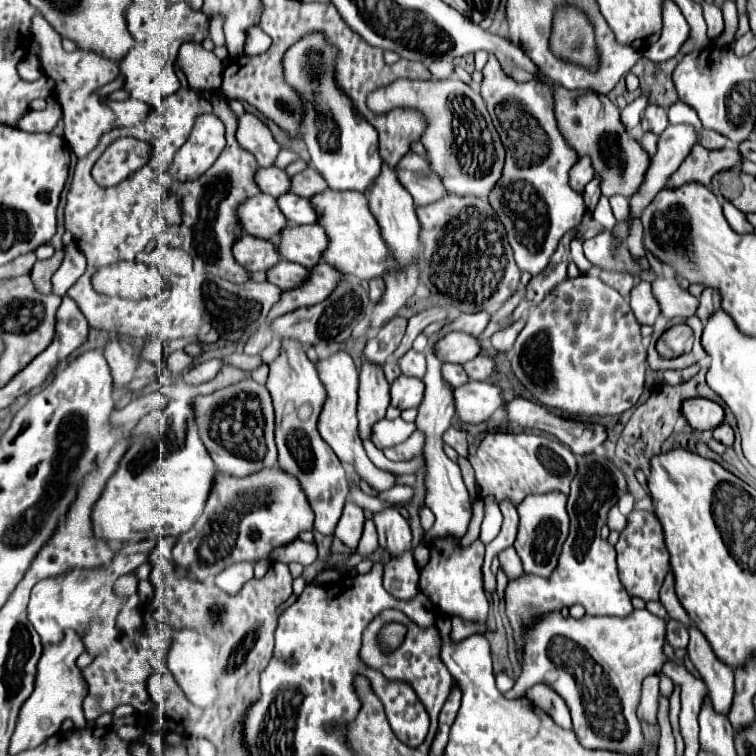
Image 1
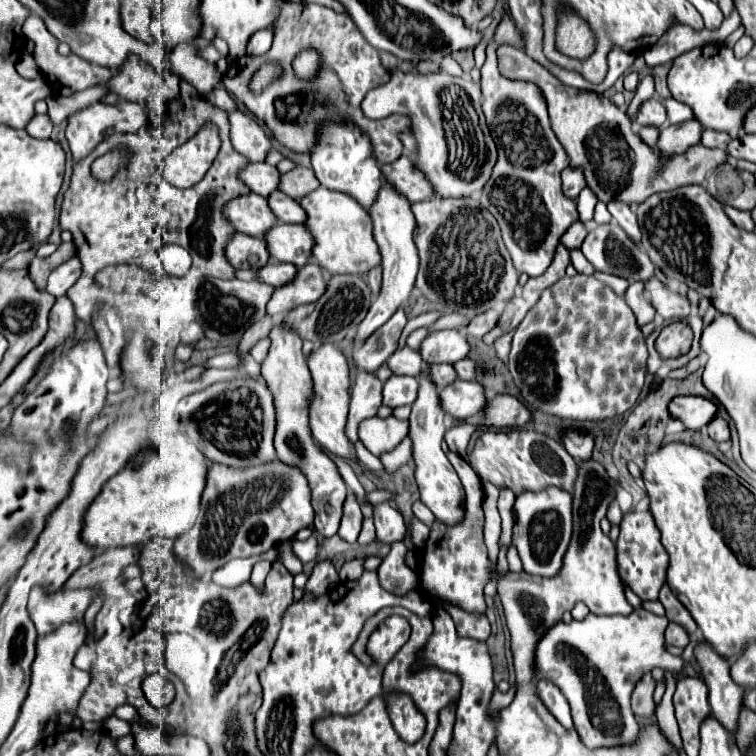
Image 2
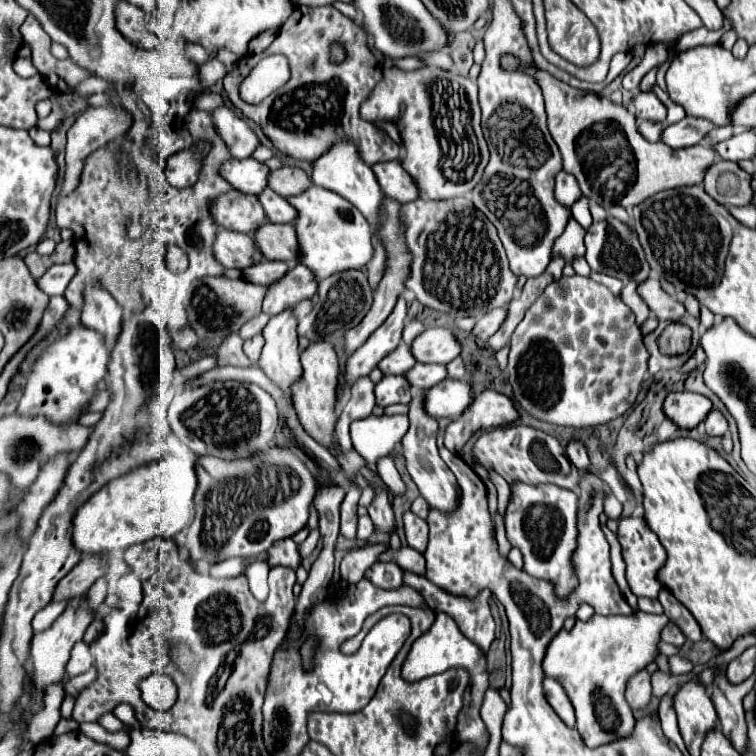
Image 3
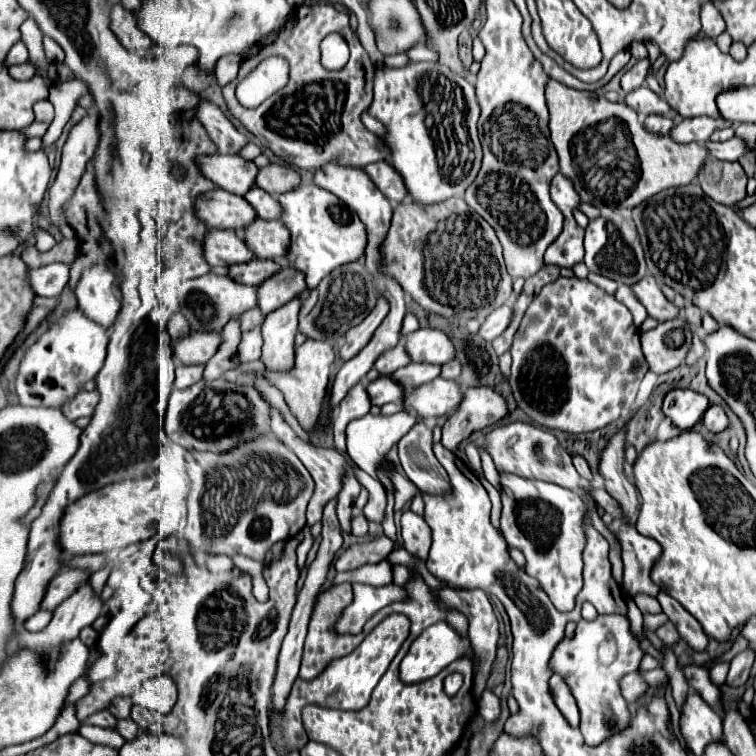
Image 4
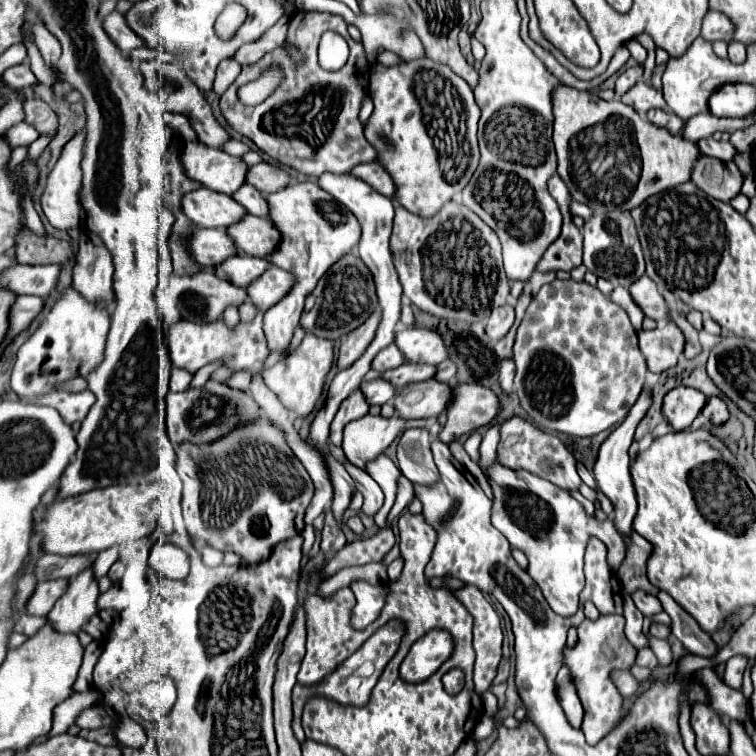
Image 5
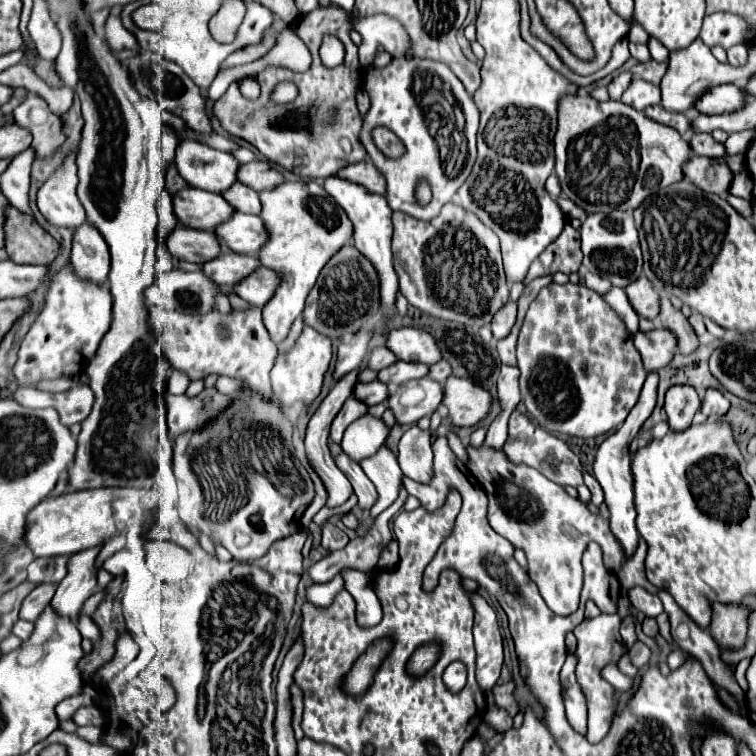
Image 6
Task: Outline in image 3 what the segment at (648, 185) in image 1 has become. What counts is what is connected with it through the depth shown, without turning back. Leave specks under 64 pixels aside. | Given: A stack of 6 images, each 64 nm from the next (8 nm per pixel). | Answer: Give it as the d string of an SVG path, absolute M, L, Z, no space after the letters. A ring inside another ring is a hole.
M684 118L672 126L666 126L662 130L662 142L668 144L670 148L686 148L686 146L694 146L698 142L704 140L706 132L710 132L714 126L708 120L700 120L700 118Z

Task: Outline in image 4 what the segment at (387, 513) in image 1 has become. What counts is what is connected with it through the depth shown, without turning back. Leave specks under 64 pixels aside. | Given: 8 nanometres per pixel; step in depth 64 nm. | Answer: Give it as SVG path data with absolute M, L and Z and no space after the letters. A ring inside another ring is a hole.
M354 466L352 470L354 470L354 476L358 478L358 482L360 482L364 488L368 488L368 492L370 492L368 504L364 506L366 518L380 524L380 522L384 520L384 516L386 516L386 502L388 502L386 492L384 492L384 486L382 486L376 478L372 478L372 476L368 476L366 472L362 472L360 468Z

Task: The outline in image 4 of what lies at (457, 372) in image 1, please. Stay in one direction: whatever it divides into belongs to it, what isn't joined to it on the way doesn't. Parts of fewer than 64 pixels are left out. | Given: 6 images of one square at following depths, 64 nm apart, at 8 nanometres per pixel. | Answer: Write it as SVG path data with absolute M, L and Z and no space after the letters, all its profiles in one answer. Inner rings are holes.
M410 362L408 366L396 370L392 374L392 378L396 382L400 382L410 392L412 388L418 388L420 384L426 384L428 380L438 378L440 376L440 370L442 368L436 366L436 364L416 364L416 362Z

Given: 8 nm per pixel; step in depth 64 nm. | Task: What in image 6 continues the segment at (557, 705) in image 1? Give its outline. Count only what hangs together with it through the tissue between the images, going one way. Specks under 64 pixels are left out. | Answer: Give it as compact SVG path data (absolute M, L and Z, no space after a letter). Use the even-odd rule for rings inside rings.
M568 654L562 672L560 672L560 682L562 682L562 696L564 696L564 706L566 706L566 718L570 722L570 726L580 732L586 734L586 698L576 682L574 676L574 666L576 666L576 658L574 654Z

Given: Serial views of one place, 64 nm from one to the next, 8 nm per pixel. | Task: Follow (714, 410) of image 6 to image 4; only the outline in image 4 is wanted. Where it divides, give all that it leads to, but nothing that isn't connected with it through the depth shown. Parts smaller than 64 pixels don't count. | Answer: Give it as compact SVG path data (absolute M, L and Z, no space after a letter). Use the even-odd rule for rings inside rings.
M712 404L712 406L706 410L702 422L704 422L704 426L706 426L710 432L722 432L722 430L726 430L726 426L728 426L728 418L726 418L722 406L716 406L716 404Z

